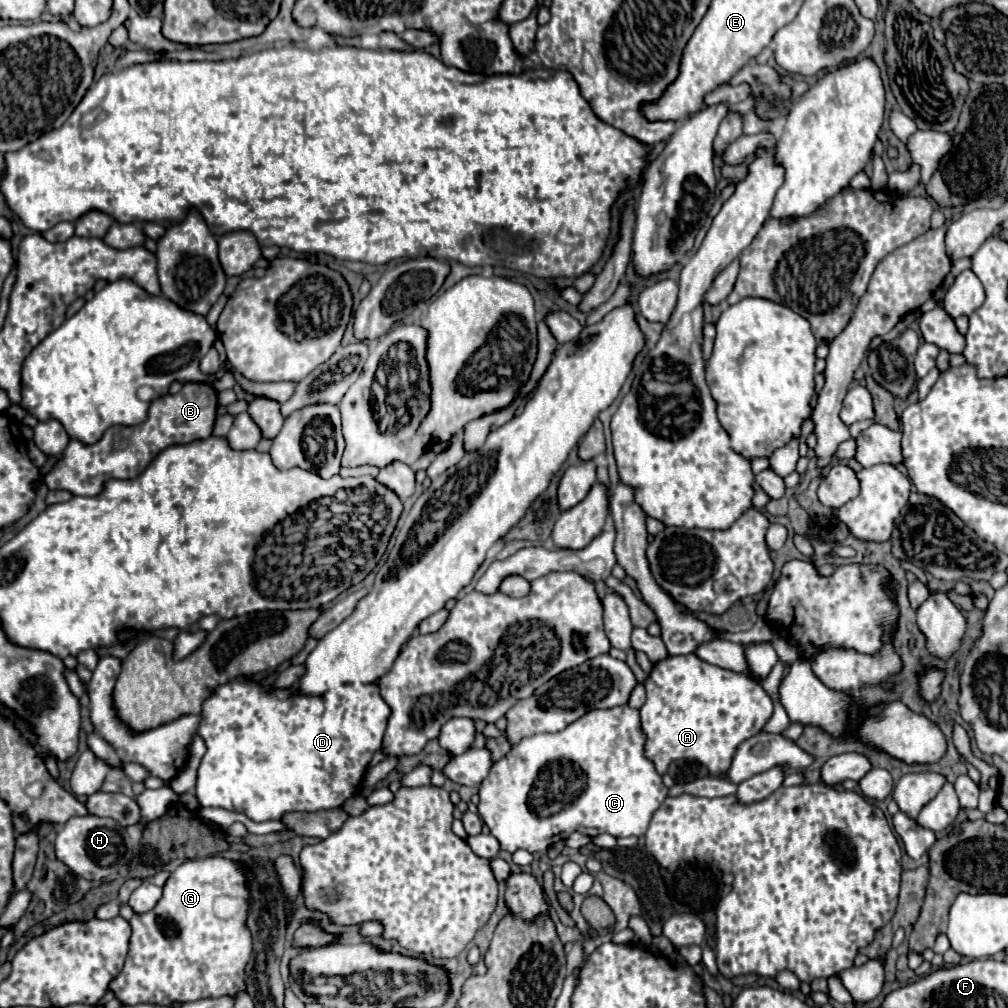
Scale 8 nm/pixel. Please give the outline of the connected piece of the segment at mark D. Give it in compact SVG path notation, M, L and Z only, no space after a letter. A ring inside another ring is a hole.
M248 676L230 680L202 702L198 736L206 744L206 754L198 768L196 798L204 808L244 812L256 822L282 820L290 812L340 808L358 794L372 756L382 748L390 712L378 684L346 684L338 694L292 696L292 688L272 692L272 686L264 686Z

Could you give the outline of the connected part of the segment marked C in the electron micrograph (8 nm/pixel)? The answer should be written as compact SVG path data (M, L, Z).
M628 704L624 706L616 706L616 708L604 708L604 710L592 710L586 712L584 716L580 716L576 722L568 724L564 730L554 732L554 734L536 734L536 736L528 736L524 740L520 740L520 744L516 744L502 760L498 760L490 774L486 776L486 780L480 784L480 804L478 804L478 814L482 816L484 824L490 828L490 834L500 842L502 850L508 852L516 852L518 848L524 848L528 852L546 852L552 844L556 844L558 840L566 840L572 832L582 832L588 834L590 838L598 836L598 834L612 834L614 838L622 838L622 836L644 836L648 830L648 824L656 812L656 808L660 808L660 804L666 800L668 796L668 788L662 782L662 776L654 770L654 764L644 758L644 734L640 730L640 716L636 708L630 708Z

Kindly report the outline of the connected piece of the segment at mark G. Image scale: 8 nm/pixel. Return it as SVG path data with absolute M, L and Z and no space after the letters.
M208 856L208 858L200 858L200 860L186 860L182 862L166 880L164 884L164 894L160 898L160 902L154 906L154 910L150 914L134 914L130 920L132 926L132 938L130 938L130 948L128 948L128 956L126 956L126 964L122 968L122 972L112 980L110 990L116 994L116 998L122 1004L160 1004L160 1006L172 1006L172 1004L186 1004L186 1002L196 1002L202 998L220 998L220 996L232 996L238 998L240 992L246 992L244 988L244 968L252 956L252 934L250 928L246 926L248 920L248 904L250 904L250 896L248 896L248 868L244 868L244 864L240 864L240 860L230 860L230 858L222 858L222 856Z

